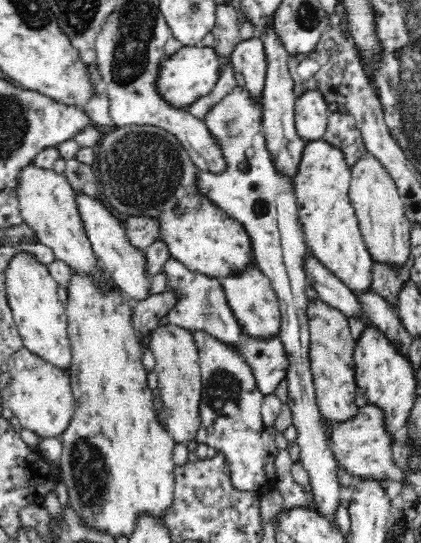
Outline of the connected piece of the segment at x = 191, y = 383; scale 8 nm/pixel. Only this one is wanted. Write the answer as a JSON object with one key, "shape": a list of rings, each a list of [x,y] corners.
{"shape":[[[169,323],[152,330],[147,337],[148,348],[156,359],[153,369],[158,376],[158,385],[163,406],[168,411],[165,429],[178,444],[194,442],[200,430],[200,402],[202,378],[198,351],[189,330]]]}

